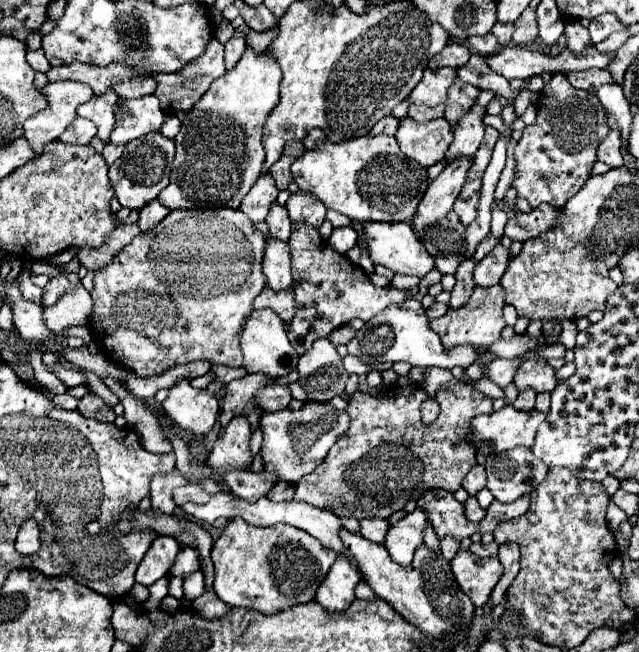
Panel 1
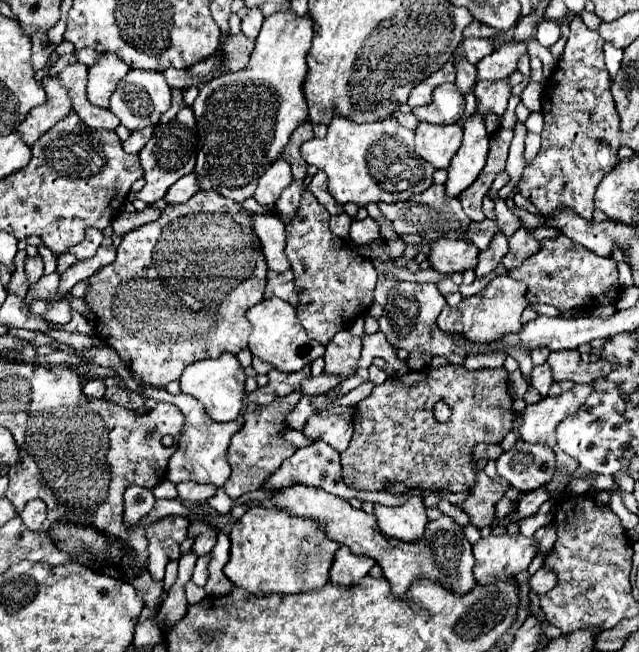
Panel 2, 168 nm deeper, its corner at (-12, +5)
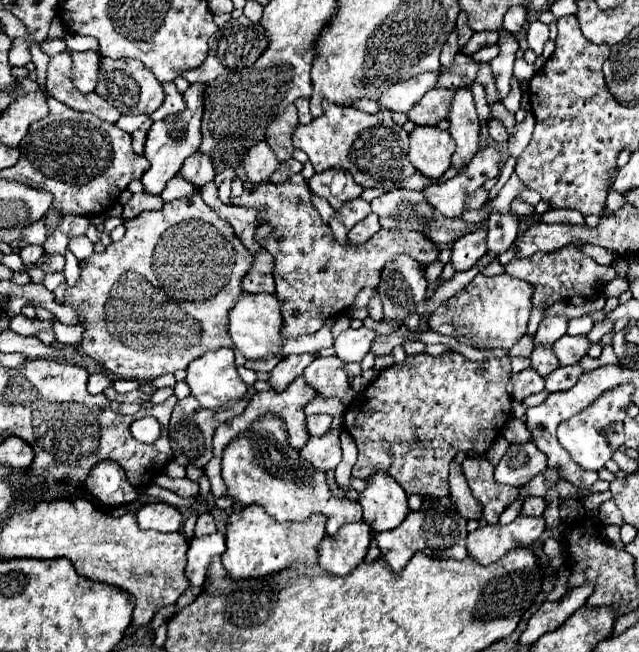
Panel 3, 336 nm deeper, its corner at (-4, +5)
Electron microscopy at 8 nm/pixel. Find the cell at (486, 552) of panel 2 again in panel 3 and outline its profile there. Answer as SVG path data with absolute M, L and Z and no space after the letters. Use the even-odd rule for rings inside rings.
M518 516L512 524L486 524L468 534L468 554L478 564L490 564L506 556L514 548L528 548L544 532L544 520Z

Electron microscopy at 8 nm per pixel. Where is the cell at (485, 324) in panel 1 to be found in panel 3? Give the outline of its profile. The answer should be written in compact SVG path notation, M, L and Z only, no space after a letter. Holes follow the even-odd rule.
M478 274L464 290L456 292L436 312L428 316L430 330L454 336L458 342L474 348L512 348L524 334L532 310L532 286L508 274L482 276Z

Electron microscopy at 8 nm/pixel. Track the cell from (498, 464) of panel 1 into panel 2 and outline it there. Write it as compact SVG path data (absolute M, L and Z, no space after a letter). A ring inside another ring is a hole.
M518 440L514 448L496 460L496 470L520 492L532 492L554 476L554 450L544 444L528 444Z

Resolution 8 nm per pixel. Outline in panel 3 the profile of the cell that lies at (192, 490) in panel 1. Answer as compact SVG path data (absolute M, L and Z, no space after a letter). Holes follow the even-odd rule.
M160 474L156 480L154 480L158 486L182 496L182 498L194 498L200 494L200 486L198 482L192 482L188 478L168 478L166 474Z

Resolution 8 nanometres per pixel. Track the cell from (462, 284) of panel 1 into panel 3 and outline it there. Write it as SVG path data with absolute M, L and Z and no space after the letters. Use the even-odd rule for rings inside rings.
M490 214L486 220L486 228L488 228L488 236L486 236L486 244L488 244L488 252L496 252L496 258L500 254L504 254L512 242L518 236L518 216L516 214Z

